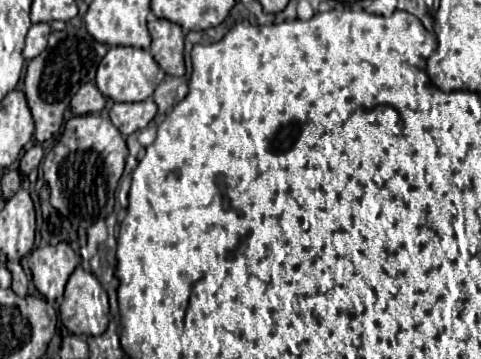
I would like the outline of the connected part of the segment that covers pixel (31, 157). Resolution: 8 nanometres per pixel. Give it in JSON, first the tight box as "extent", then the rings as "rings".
{"extent":[20,144,44,174],"rings":[[[40,144],[32,146],[30,150],[24,152],[24,156],[22,156],[22,160],[20,160],[20,172],[22,172],[22,174],[28,174],[30,170],[38,168],[40,162],[42,162],[42,158],[44,158],[42,146],[40,146]]]}

